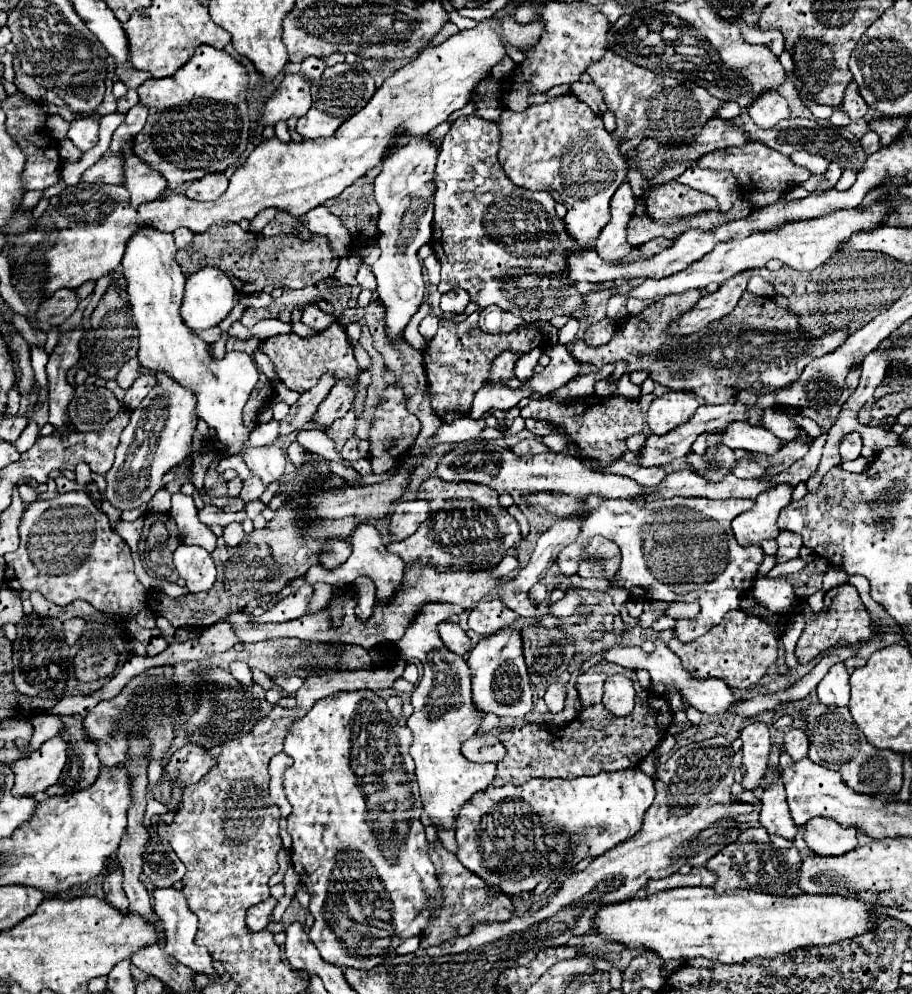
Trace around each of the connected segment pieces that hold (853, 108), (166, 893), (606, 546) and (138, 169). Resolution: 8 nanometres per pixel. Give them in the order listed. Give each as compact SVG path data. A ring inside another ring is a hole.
M853 82L847 86L843 102L839 104L839 110L845 112L849 118L863 118L867 114L869 106L863 102L863 98L859 96L859 90L857 90L857 86Z
M155 888L153 894L155 900L155 914L163 920L165 924L165 936L167 936L167 954L171 954L179 964L191 968L193 972L201 972L207 976L215 976L215 970L211 966L211 956L205 946L195 944L195 934L197 934L197 916L189 910L185 896L181 890L175 888Z
M593 536L585 544L585 550L591 556L603 558L607 562L607 566L605 566L605 570L599 570L599 568L593 568L593 566L587 566L587 568L581 566L581 574L585 574L585 570L587 570L587 576L607 576L609 580L617 574L617 570L619 570L619 546L615 546L615 542L601 538L601 536Z
M125 142L121 146L121 158L123 158L123 172L125 172L123 186L127 188L131 198L129 204L139 206L143 202L159 200L167 190L167 180L155 174L155 170L151 170L147 162L143 162L137 154L133 154L131 142Z

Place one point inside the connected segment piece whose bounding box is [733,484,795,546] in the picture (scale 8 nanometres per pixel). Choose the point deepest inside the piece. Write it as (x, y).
(760, 523)

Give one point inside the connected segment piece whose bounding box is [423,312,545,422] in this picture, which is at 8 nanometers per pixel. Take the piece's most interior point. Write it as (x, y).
(457, 360)

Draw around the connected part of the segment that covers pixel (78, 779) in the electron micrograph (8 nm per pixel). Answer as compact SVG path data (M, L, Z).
M63 716L63 732L69 742L67 764L59 776L59 782L49 786L45 792L49 798L85 790L99 776L101 764L97 758L97 746L87 740L79 720L81 716Z

